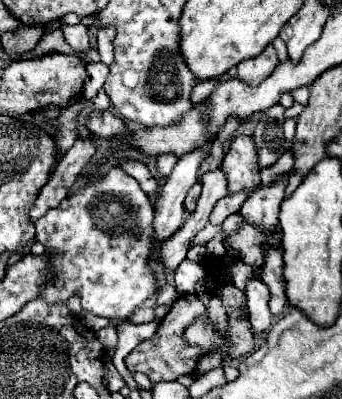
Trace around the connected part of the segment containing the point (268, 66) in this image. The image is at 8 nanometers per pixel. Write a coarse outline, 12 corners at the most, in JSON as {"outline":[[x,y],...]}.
{"outline":[[268,44],[262,54],[238,64],[238,78],[258,86],[278,64]]}

